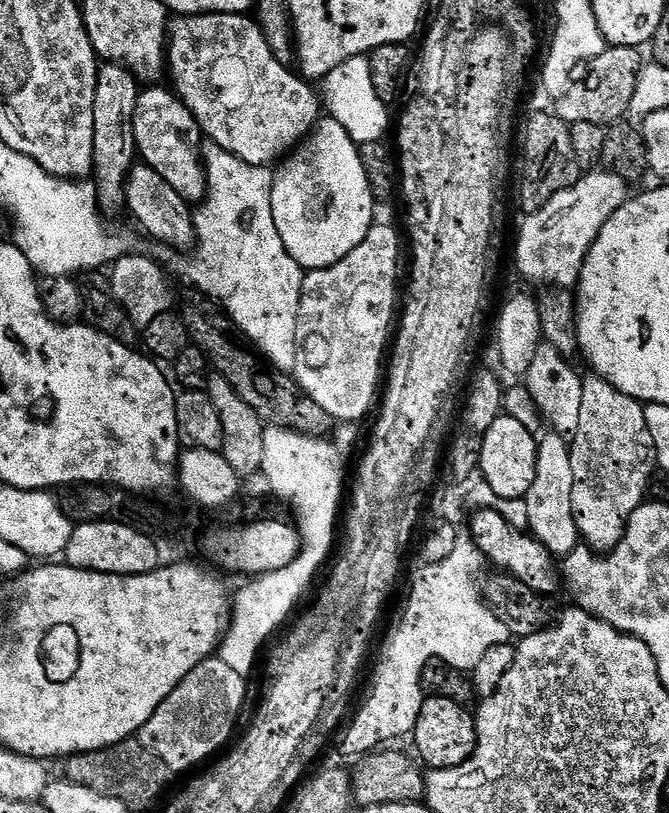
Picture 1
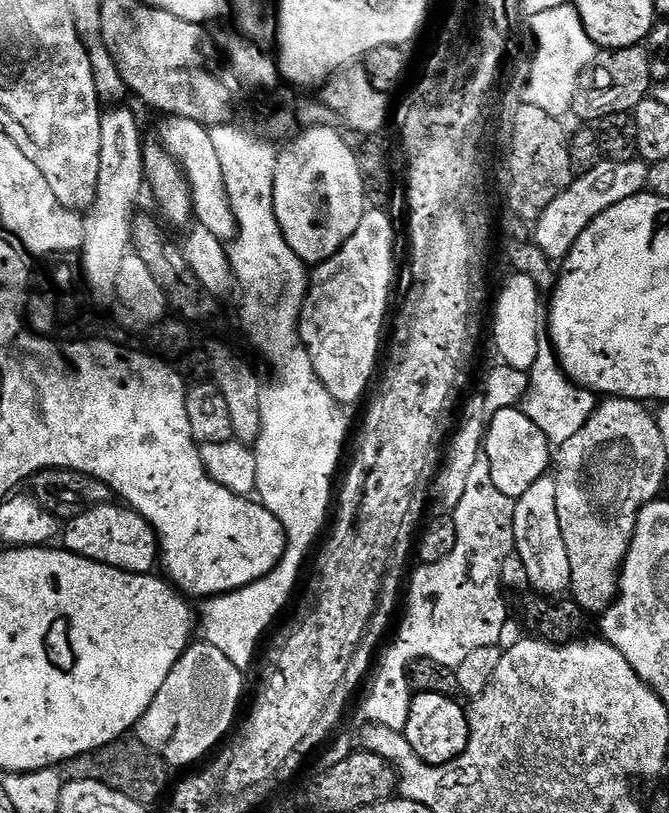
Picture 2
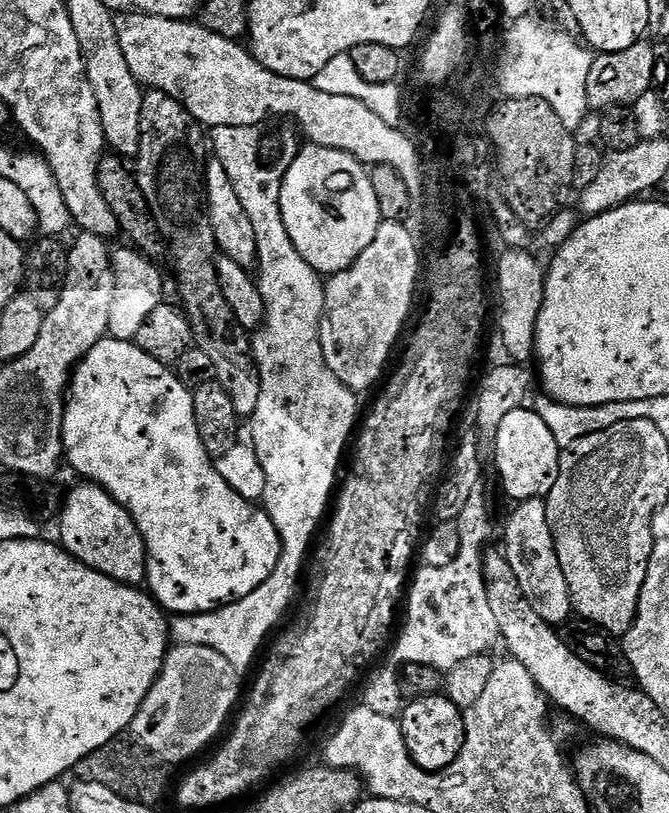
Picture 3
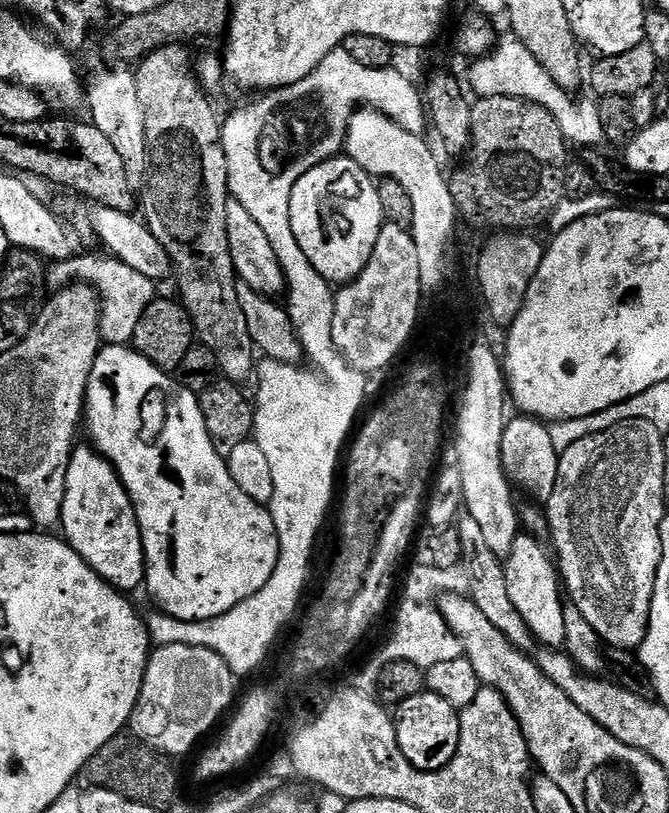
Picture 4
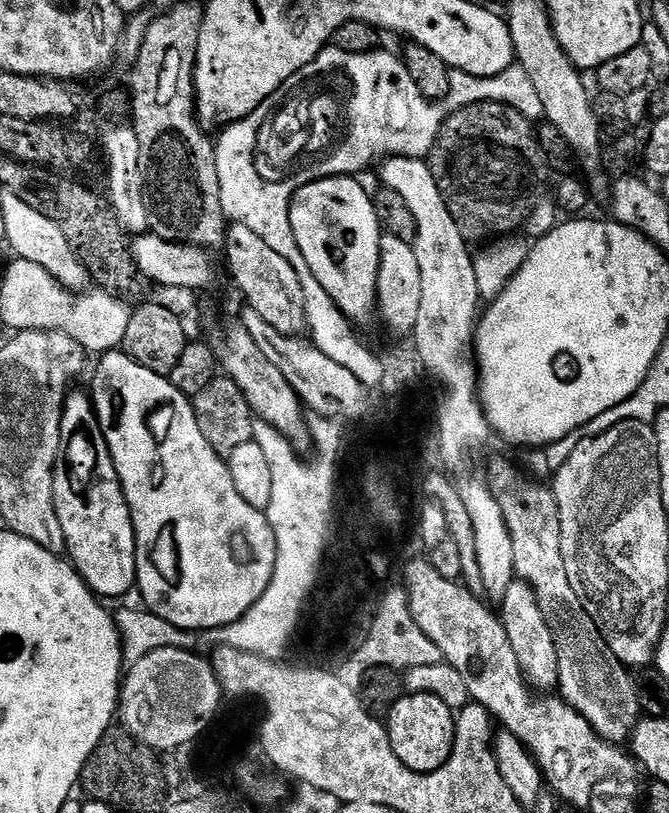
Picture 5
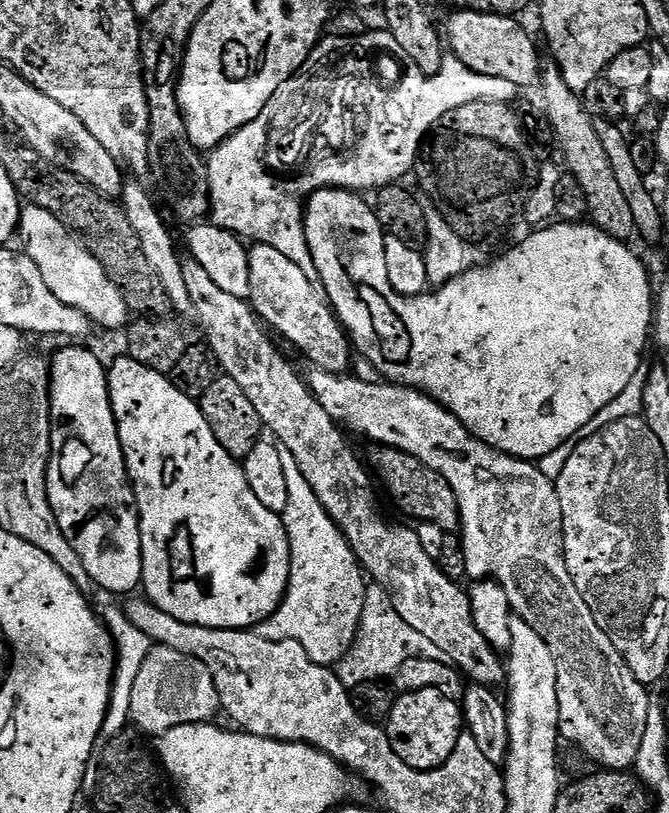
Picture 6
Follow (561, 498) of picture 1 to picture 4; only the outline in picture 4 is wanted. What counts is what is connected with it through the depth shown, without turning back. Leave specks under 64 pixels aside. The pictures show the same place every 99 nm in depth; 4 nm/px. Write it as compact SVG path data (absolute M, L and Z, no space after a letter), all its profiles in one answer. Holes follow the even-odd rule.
M532 534L517 537L506 559L504 573L510 586L510 598L514 606L518 606L522 618L526 618L526 626L530 626L543 647L560 650L565 647L566 638L566 600L562 595L562 581L557 561L550 555L549 549L544 549L534 537Z

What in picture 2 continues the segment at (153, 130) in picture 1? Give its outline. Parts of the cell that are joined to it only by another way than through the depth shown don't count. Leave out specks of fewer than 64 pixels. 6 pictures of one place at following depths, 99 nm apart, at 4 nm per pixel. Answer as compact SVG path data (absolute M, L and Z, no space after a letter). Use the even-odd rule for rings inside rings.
M170 116L161 121L159 143L163 144L175 160L180 161L180 167L184 170L184 178L188 181L188 189L192 192L192 215L195 223L206 226L206 230L210 230L214 238L225 242L235 240L236 219L226 194L218 154L214 154L211 131L205 125L181 116Z

